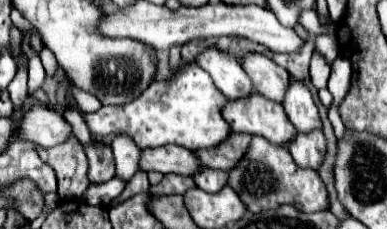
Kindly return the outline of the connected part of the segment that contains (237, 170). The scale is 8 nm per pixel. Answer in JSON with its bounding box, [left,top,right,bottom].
[228,137,330,213]

